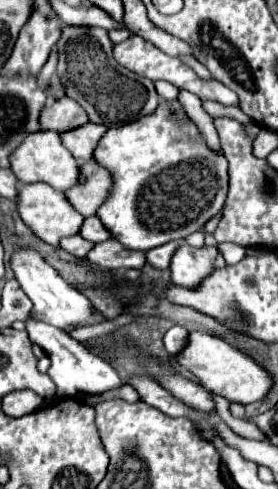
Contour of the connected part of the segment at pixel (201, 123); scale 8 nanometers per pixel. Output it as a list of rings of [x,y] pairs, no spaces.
[[[181,90],[179,102],[183,104],[187,116],[189,116],[189,118],[199,126],[199,130],[203,132],[209,148],[221,150],[221,148],[219,148],[219,136],[217,136],[217,130],[215,130],[215,126],[213,126],[213,118],[203,110],[201,100],[199,100],[195,94],[191,94],[191,92],[187,92],[187,90]]]

